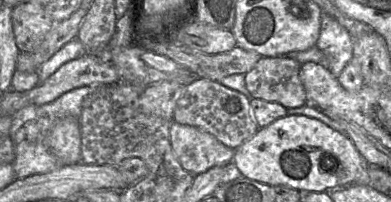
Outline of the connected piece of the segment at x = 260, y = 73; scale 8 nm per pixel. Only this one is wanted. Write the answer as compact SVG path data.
M287 56L262 57L245 74L245 84L253 98L279 103L285 108L307 104L300 66Z

